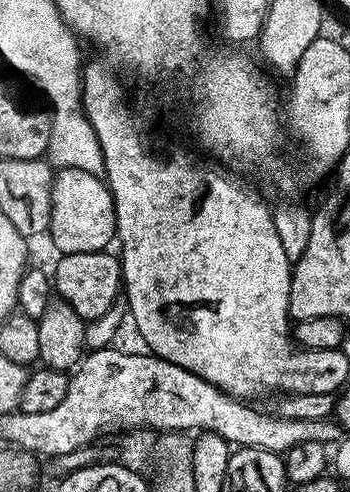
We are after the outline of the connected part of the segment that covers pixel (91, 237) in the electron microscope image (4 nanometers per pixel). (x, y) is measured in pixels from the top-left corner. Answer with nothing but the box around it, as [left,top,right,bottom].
[48,169,118,254]

